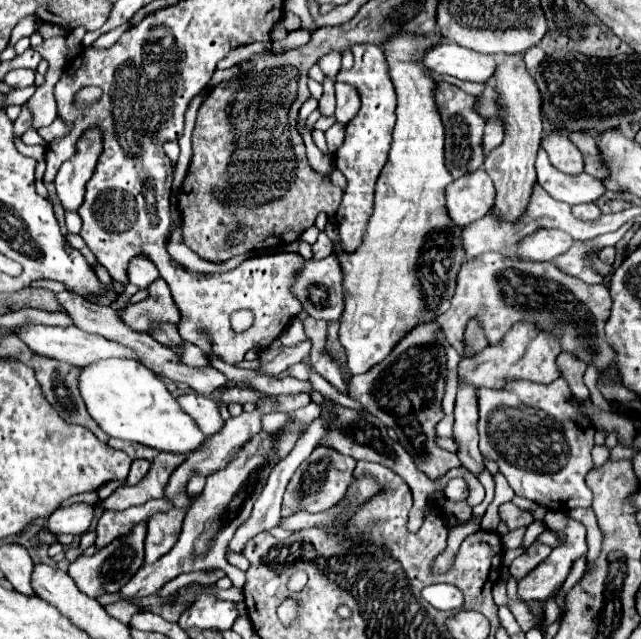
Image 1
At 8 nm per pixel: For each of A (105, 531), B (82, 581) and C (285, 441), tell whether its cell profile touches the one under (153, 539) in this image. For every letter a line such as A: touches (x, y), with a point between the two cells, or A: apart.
A: touches (160, 511)
B: touches (144, 540)
C: touches (173, 544)

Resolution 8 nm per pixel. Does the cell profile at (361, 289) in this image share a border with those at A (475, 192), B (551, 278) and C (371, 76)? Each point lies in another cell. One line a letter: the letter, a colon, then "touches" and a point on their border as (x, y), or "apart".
A: touches (447, 208)
B: touches (454, 291)
C: touches (388, 153)

